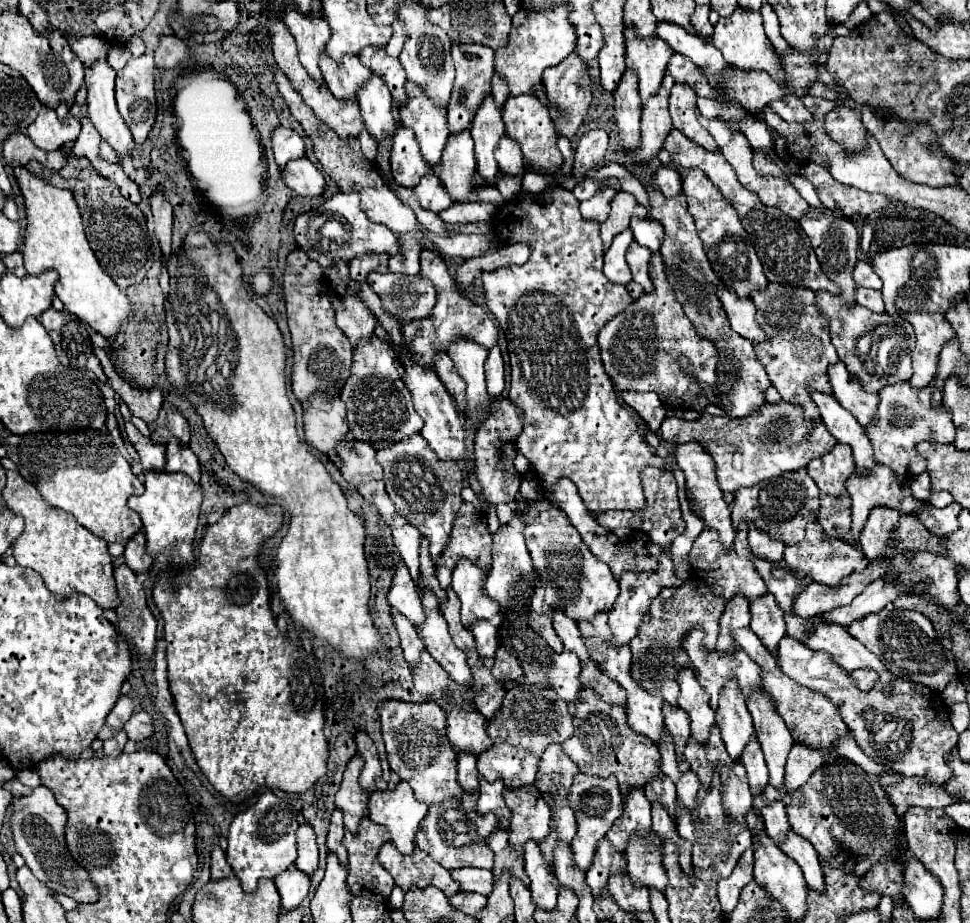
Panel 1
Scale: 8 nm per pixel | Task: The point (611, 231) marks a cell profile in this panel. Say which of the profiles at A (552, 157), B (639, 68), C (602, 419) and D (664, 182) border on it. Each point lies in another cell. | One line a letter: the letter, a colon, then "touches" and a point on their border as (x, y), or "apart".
A: apart
B: apart
C: touches (601, 238)
D: apart

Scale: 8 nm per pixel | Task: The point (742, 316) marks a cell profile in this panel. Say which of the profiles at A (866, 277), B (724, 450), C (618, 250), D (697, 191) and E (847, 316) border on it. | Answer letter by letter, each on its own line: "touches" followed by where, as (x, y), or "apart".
A: apart
B: apart
C: apart
D: touches (734, 292)
E: apart

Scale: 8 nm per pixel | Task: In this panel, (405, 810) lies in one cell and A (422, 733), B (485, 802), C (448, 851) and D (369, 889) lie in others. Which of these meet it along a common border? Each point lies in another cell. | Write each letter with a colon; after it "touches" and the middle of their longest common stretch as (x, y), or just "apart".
A: touches (414, 794)
B: apart
C: touches (419, 827)
D: touches (382, 825)

